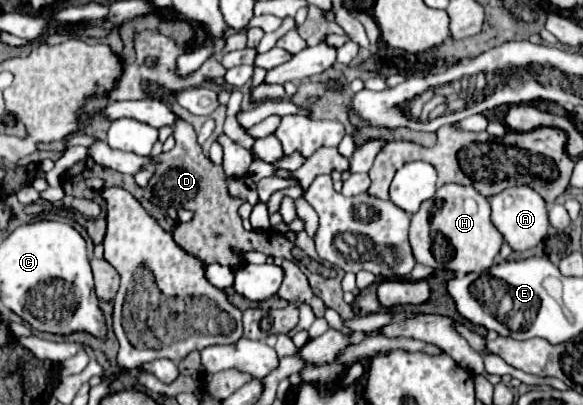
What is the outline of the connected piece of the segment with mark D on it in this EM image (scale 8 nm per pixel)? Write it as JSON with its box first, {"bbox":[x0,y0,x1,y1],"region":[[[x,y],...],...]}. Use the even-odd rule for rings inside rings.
{"bbox":[144,120,292,268],"region":[[[178,120],[174,124],[176,146],[170,152],[162,152],[154,158],[154,174],[144,188],[144,196],[152,204],[168,204],[176,208],[186,208],[194,212],[194,220],[188,224],[180,224],[174,232],[174,240],[192,256],[200,258],[204,264],[224,264],[236,268],[240,264],[240,254],[258,250],[266,256],[292,258],[292,242],[284,234],[276,232],[246,232],[242,228],[242,218],[238,216],[238,208],[246,202],[242,198],[234,198],[228,192],[228,178],[222,172],[222,166],[216,166],[198,144],[198,136],[186,120]]]}

